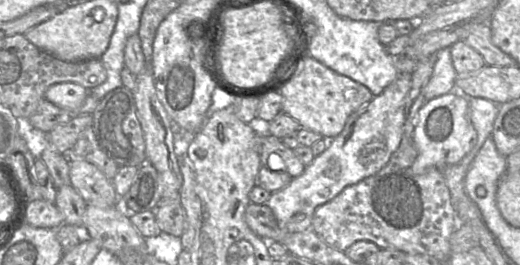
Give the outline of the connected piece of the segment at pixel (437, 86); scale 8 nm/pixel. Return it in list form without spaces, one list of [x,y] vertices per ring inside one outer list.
[[[450,48],[439,50],[433,57],[433,73],[426,86],[425,101],[453,92],[457,78]]]

